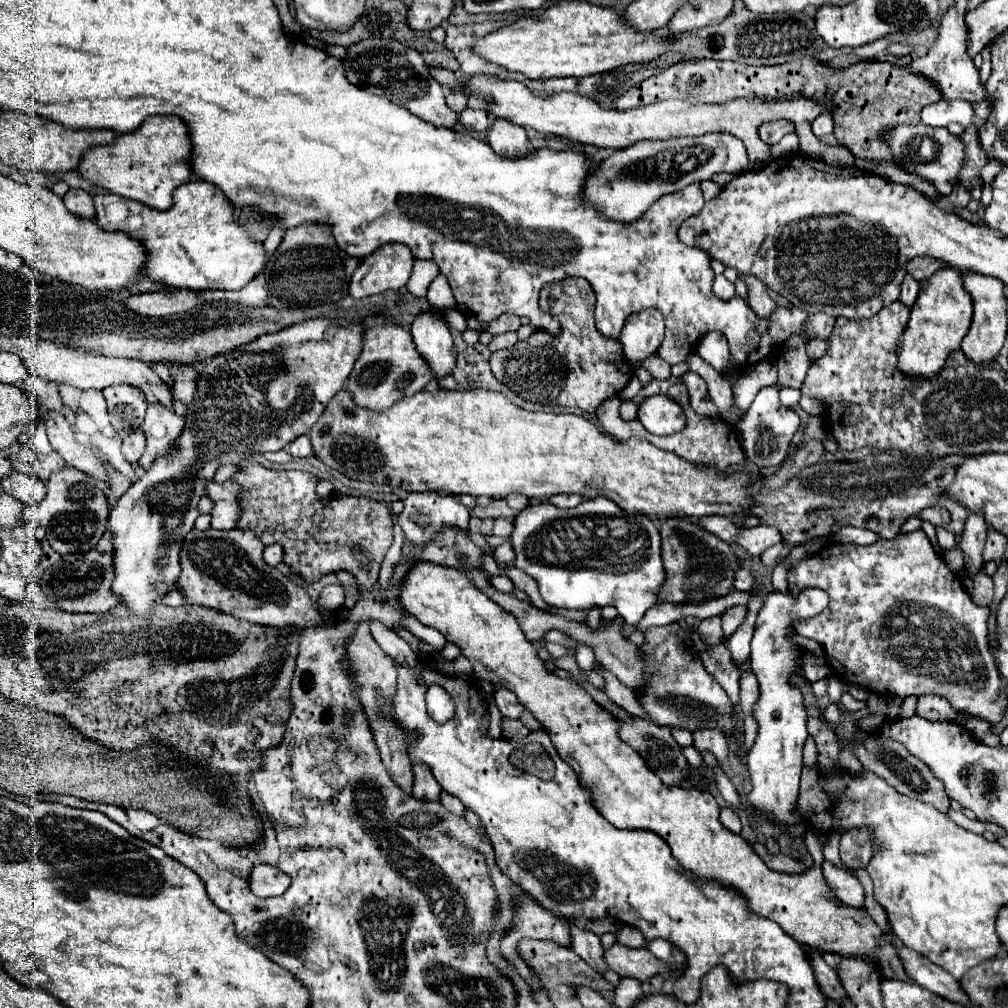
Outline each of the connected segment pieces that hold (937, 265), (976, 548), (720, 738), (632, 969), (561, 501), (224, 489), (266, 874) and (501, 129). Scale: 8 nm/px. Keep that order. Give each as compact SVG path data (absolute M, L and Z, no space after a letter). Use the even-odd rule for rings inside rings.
M919 256L919 258L913 258L909 264L907 264L907 272L913 274L915 280L925 280L929 276L933 276L937 270L945 268L945 262L937 260L937 258L931 258L931 256Z
M969 512L969 518L965 522L965 530L959 540L959 548L963 550L965 568L969 574L977 574L977 570L983 568L983 546L987 540L987 524L983 518L983 512Z
M715 728L693 730L693 740L695 740L695 748L699 752L711 750L719 762L725 762L729 748L727 748L727 738L721 730L715 730Z
M617 942L605 950L605 960L607 966L619 976L637 978L639 982L645 982L657 974L661 974L661 978L669 978L669 966L663 960L655 958L647 948L635 950Z
M575 494L575 496L553 496L551 502L557 504L557 508L575 508L577 504L581 504L581 496Z
M225 480L225 482L213 482L209 484L209 492L207 496L215 502L213 514L211 514L211 526L217 530L229 530L229 528L237 528L237 522L241 518L241 508L239 508L239 496L241 496L241 488L237 486L237 482L233 480Z
M257 864L251 870L249 876L249 888L255 896L269 898L269 896L281 896L291 884L291 878L281 872L277 866L269 864Z
M493 120L487 142L501 156L515 156L529 152L529 140L525 128L511 124L509 120Z

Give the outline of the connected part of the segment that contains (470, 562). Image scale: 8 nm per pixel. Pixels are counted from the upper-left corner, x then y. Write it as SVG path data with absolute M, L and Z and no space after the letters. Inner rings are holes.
M453 530L453 532L445 532L445 536L437 536L433 544L429 544L423 552L419 552L419 556L435 564L451 566L457 570L463 568L483 570L485 552L467 536L461 536L461 532Z

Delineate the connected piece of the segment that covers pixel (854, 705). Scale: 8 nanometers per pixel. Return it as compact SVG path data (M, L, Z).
M843 693L841 696L841 703L844 708L850 712L855 712L860 709L863 709L867 706L866 701L858 701L851 696L851 694Z

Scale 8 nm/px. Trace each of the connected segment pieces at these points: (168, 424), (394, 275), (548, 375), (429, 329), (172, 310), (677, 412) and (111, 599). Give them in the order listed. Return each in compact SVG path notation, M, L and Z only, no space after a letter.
M151 404L141 424L141 430L147 438L147 448L143 458L139 460L139 466L149 470L149 464L153 464L153 460L161 452L167 452L167 446L177 438L181 428L183 418L177 416L173 408L167 408L163 404Z
M385 244L361 260L361 266L353 272L349 294L353 298L363 298L403 288L411 276L413 262L415 258L407 246Z
M567 278L547 284L541 290L539 306L543 312L559 318L561 334L549 336L549 332L539 330L525 342L517 342L511 348L493 352L489 358L493 374L523 400L559 404L567 408L579 408L585 414L595 414L601 402L617 396L629 382L631 366L623 358L621 344L613 338L605 338L595 328L593 288L583 278Z
M421 314L411 324L411 336L415 342L415 348L429 364L435 378L443 378L451 374L451 370L457 364L457 352L451 340L449 326L439 320L435 314Z
M163 288L155 292L133 294L125 302L137 314L143 316L171 316L179 312L189 312L199 304L199 292L195 290L179 290L179 288Z
M667 394L649 396L639 406L639 420L651 434L673 434L685 428L685 412L679 402Z
M107 530L103 538L99 540L97 548L93 548L91 552L77 554L77 556L65 556L59 564L51 566L43 574L41 588L65 612L101 612L105 614L121 602L121 598L111 590L113 578L115 578L113 534Z

